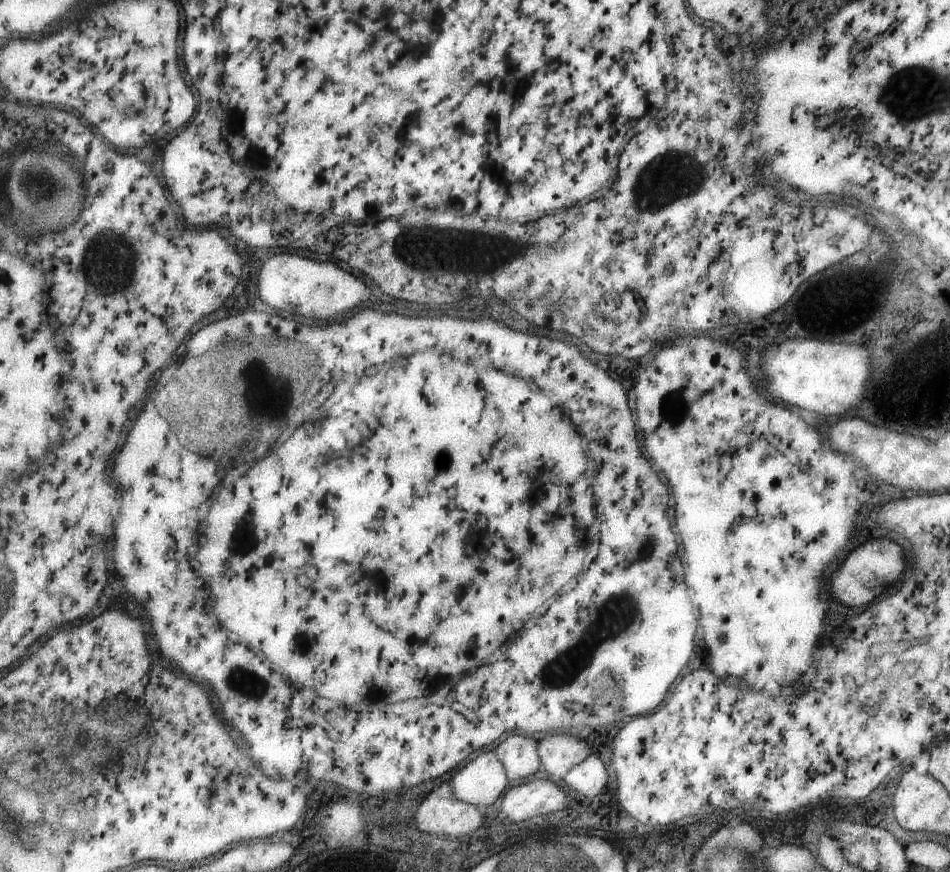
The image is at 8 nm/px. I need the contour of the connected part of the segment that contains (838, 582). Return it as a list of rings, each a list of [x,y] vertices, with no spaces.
[[[878,538],[878,540],[870,540],[866,544],[862,544],[860,548],[856,548],[854,552],[850,552],[844,562],[840,564],[840,568],[836,572],[832,572],[830,576],[830,592],[832,596],[846,606],[862,606],[862,604],[870,604],[888,584],[894,584],[902,578],[906,564],[902,558],[902,548],[888,540],[888,538]]]

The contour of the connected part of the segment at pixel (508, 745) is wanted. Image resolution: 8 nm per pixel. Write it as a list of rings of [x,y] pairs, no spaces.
[[[510,736],[496,751],[508,768],[509,776],[514,780],[524,780],[543,770],[541,744],[530,736]]]

